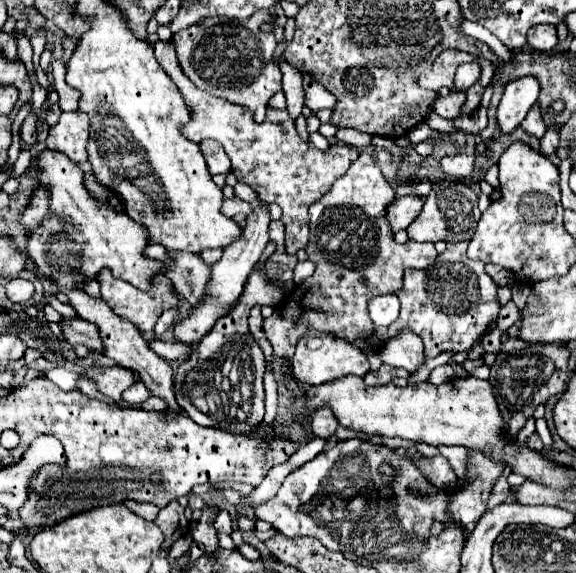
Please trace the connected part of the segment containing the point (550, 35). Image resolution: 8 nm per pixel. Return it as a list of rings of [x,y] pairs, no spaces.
[[[534,26],[532,30],[528,30],[528,44],[536,50],[536,52],[550,52],[558,40],[556,40],[556,26]]]

